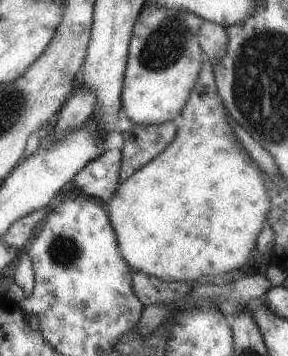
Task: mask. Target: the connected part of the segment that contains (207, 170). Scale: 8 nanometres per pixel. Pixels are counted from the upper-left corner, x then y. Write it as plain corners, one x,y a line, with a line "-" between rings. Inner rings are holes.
205,59
197,84
193,87
187,104
181,110
184,125
176,130
175,138
169,143
169,146
162,150
151,162
136,170
126,181
123,181
114,192
113,200
109,204
105,204
111,226
117,237
119,252
134,272
144,272
149,276
157,277
164,281
195,282
201,277
231,278
236,269
238,270
253,263
252,258
256,251
257,235
268,220
272,204
260,165
249,156
247,149
239,141
231,123
229,123
228,111
222,103
222,98
215,90
216,80
213,64

